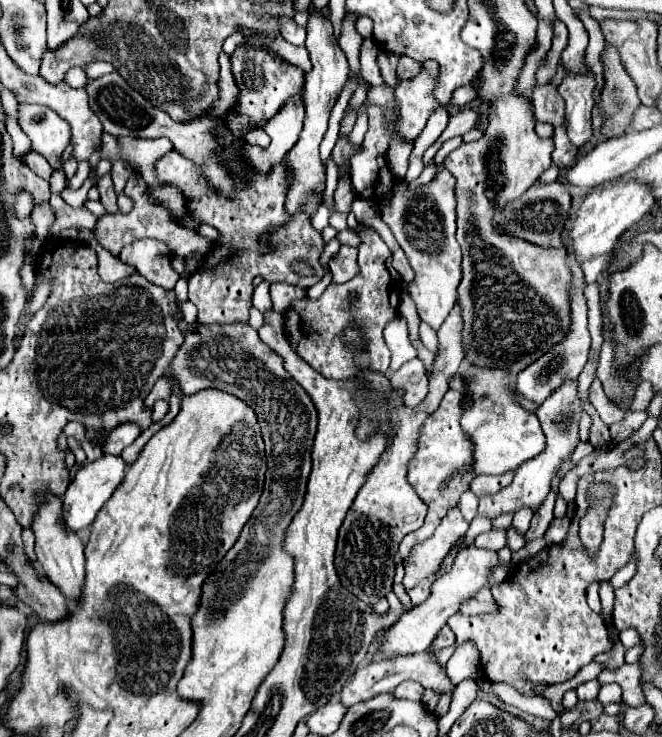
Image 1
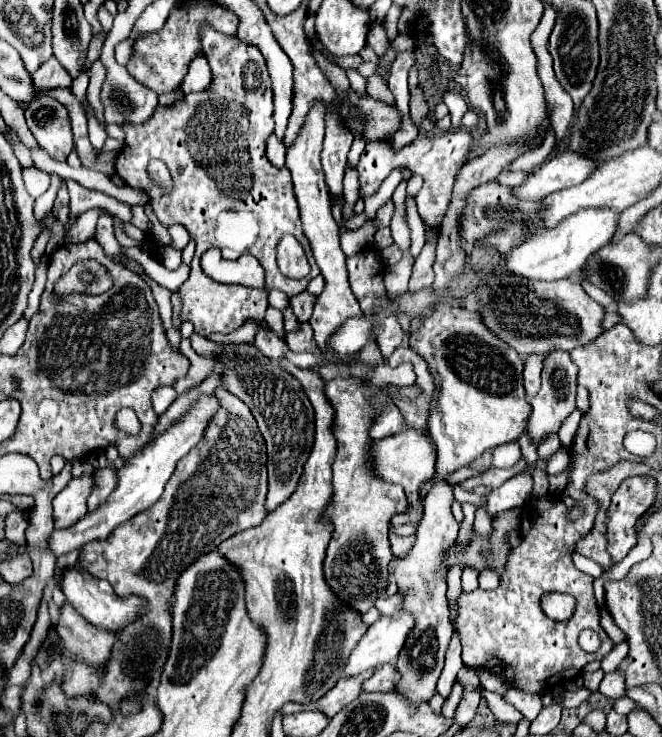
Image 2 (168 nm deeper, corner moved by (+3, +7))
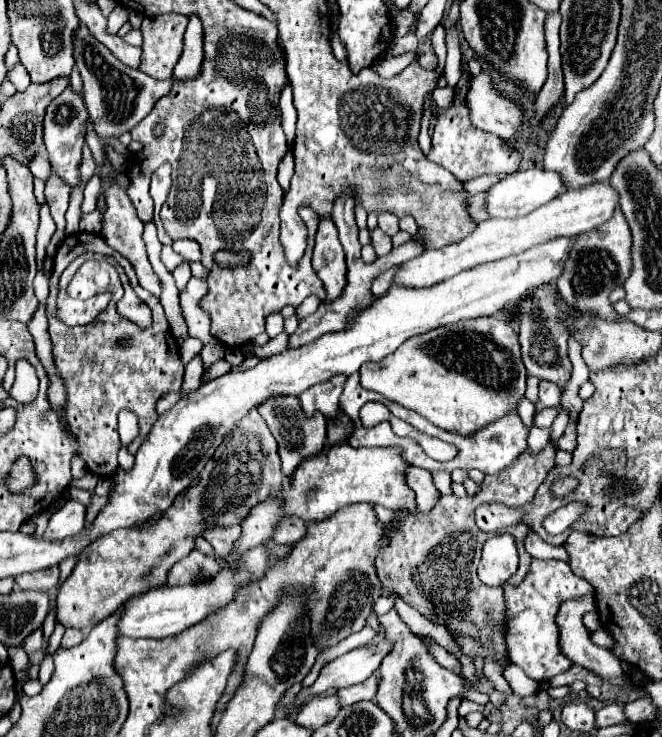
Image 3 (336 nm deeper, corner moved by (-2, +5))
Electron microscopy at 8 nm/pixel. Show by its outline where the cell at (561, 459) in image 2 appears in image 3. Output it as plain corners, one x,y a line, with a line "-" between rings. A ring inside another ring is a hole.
576,419
568,421
568,427
564,429
562,437
558,439
558,447
564,451
574,451
576,449

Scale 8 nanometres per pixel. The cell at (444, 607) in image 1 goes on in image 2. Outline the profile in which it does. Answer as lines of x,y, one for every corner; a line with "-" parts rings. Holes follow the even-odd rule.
405,609
375,621
353,649
345,665
345,675
357,675
369,667
393,663
407,641
407,633
415,627
415,619

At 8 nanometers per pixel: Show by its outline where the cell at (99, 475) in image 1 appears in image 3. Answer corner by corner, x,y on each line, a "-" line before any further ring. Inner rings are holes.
72,499
66,501
64,507
50,517
50,523
42,537
48,541
60,541
78,535
84,527
84,515
86,515
86,507
82,503

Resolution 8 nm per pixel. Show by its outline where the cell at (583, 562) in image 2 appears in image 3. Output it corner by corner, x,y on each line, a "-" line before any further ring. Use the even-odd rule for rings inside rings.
530,531
524,542
525,548
533,558
557,559
569,561
569,555
564,546
553,546
543,541
536,533

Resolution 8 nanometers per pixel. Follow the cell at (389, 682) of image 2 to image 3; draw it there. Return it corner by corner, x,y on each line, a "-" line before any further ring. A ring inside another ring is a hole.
372,675
372,677
368,677
364,683
358,683
358,685
352,685
352,687
348,687
348,689
336,691
336,695
338,695
338,699
340,699
340,707
354,705
354,703
364,701
364,699
372,699
372,697
376,695
378,683
380,683
380,677

